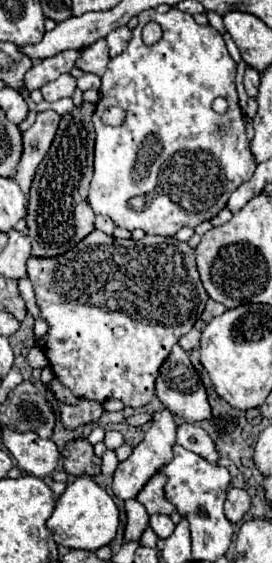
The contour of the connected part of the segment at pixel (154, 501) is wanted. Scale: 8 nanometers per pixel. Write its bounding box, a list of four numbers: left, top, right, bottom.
[137,474,175,516]

